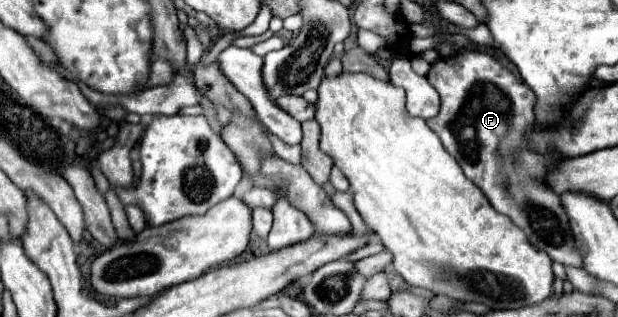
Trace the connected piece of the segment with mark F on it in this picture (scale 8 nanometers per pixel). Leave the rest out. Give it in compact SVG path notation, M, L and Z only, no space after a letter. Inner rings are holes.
M466 49L454 61L456 63L440 59L438 63L430 65L430 71L426 75L428 83L440 93L442 99L442 109L436 117L426 121L428 127L440 137L444 149L458 161L466 177L484 191L492 207L498 213L508 215L528 235L534 247L546 251L552 257L552 261L558 261L564 267L582 267L582 257L574 247L574 235L570 231L570 223L566 219L562 201L542 183L546 157L538 153L534 155L526 147L524 131L526 127L534 125L534 103L536 103L534 91L530 91L530 87L526 87L512 71L502 67L488 53Z

